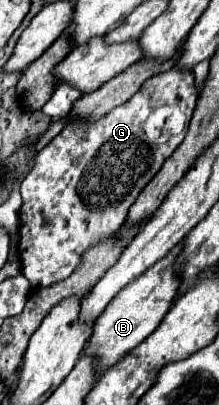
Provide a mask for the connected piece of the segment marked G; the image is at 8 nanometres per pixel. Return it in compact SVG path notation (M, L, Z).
M170 68L148 78L138 94L94 122L94 126L86 126L86 130L66 126L36 154L34 168L20 186L24 204L18 214L18 258L30 286L44 288L68 278L86 250L118 232L128 208L186 134L172 136L164 144L152 144L144 138L144 122L160 104L180 102L186 116L192 118L196 108L194 74Z

